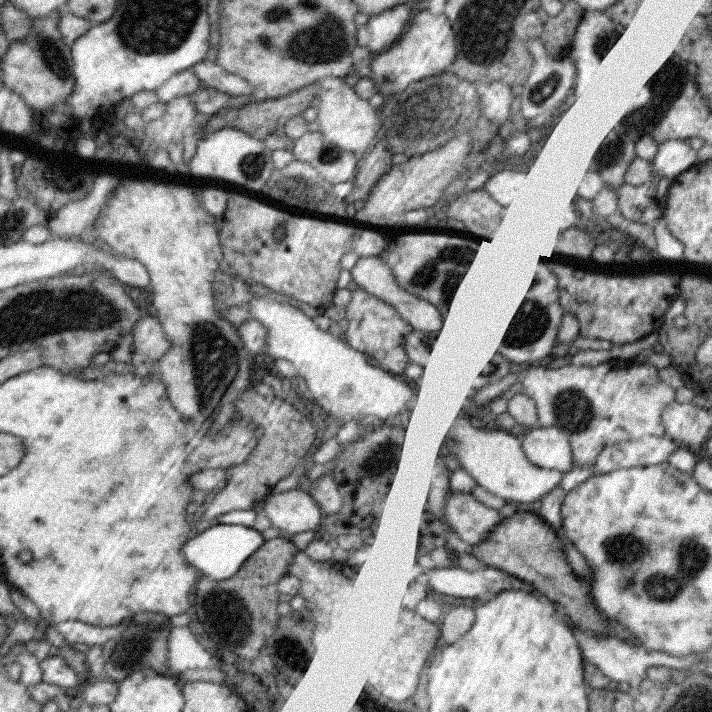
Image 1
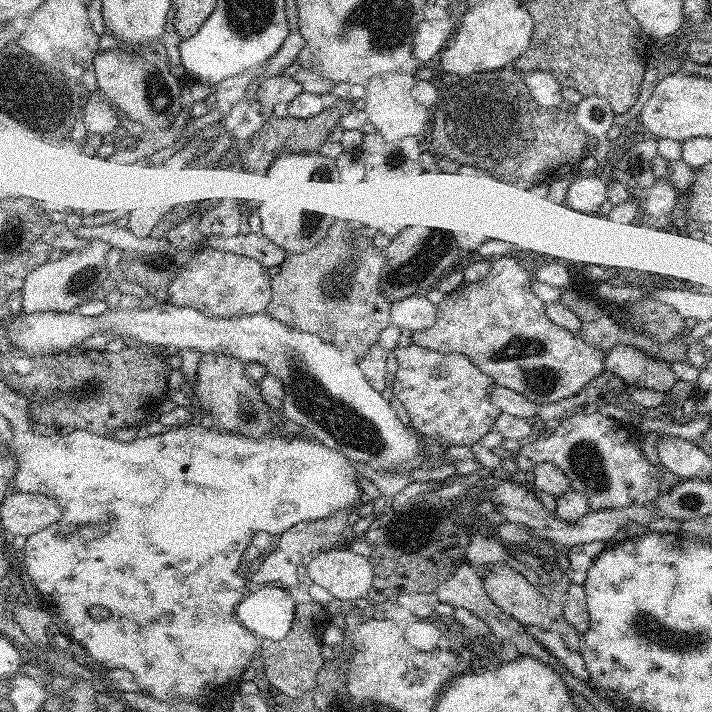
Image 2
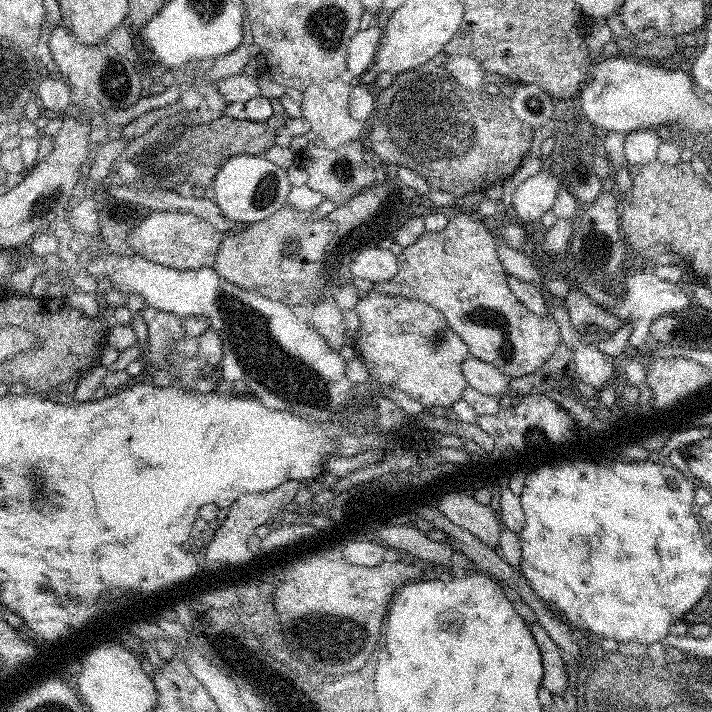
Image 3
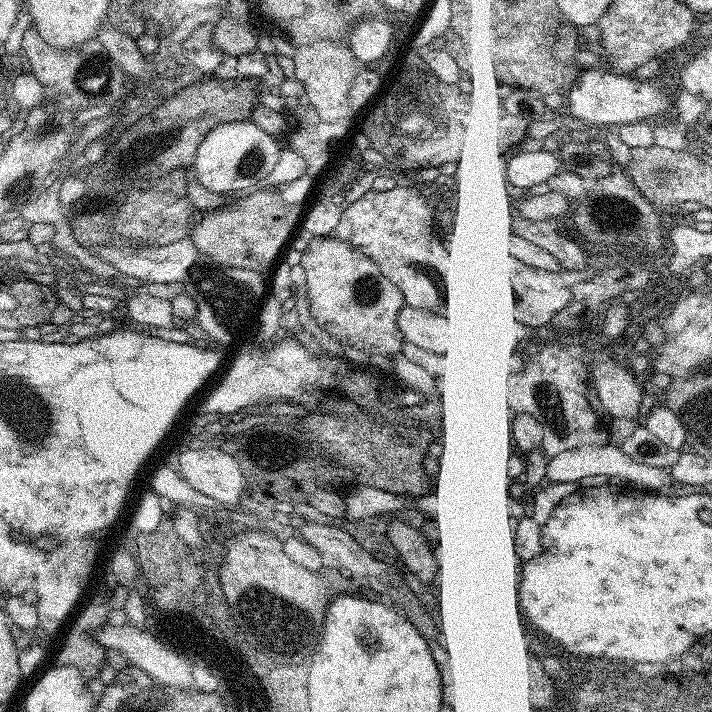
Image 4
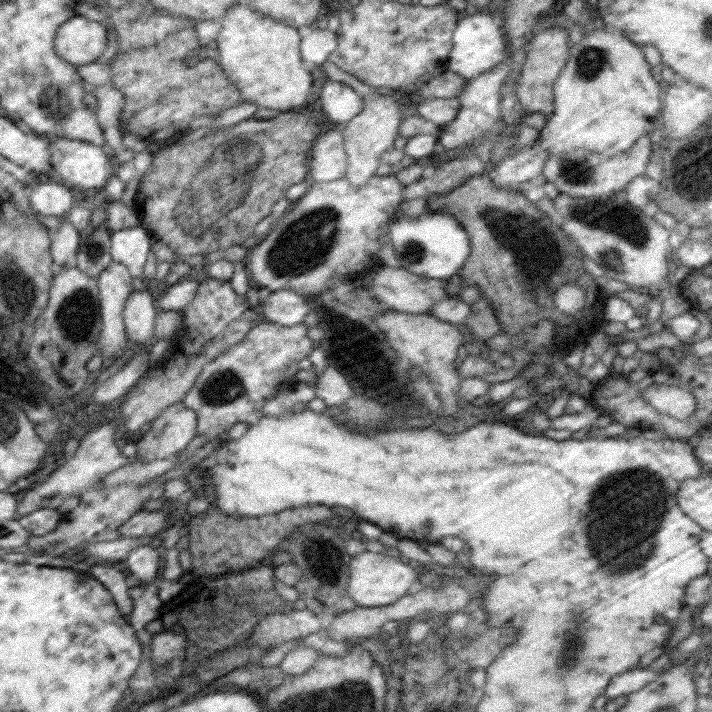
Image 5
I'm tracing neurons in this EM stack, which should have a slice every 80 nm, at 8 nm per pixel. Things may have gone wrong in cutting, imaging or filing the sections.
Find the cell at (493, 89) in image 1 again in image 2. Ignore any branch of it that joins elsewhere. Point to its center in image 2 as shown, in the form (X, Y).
(546, 92)

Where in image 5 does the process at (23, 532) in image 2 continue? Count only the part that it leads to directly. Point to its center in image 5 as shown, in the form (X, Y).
(701, 500)

